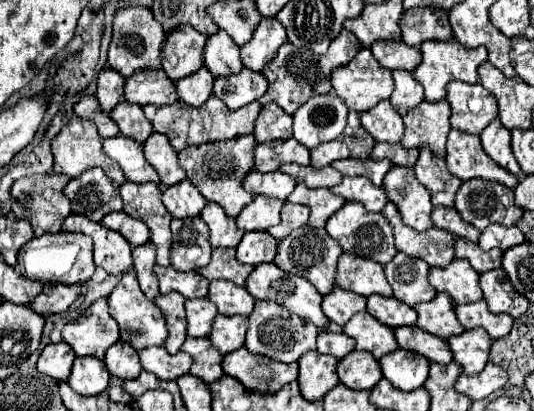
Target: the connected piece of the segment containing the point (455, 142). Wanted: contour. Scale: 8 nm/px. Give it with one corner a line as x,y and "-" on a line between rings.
452,129
446,143
446,163
452,175
462,181
480,177
490,181
500,181
506,187
516,187
518,177
496,165
484,151
478,135
470,135

